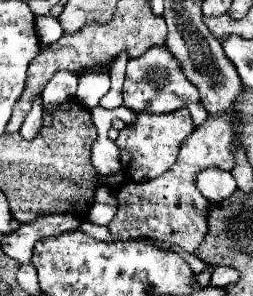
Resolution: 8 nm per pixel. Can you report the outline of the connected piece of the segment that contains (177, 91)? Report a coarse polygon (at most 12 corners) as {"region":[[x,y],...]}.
{"region":[[168,47],[130,59],[124,105],[136,113],[188,107],[208,117]]}

